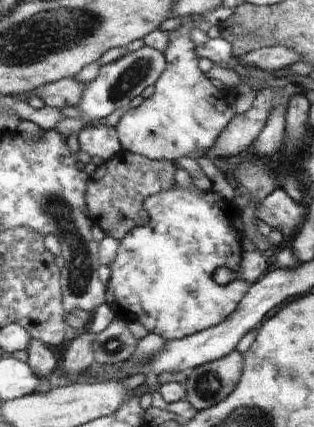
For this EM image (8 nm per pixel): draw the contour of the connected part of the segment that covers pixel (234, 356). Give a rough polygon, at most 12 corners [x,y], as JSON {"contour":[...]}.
{"contour":[[240,350],[192,369],[196,410],[218,405],[243,376]]}

